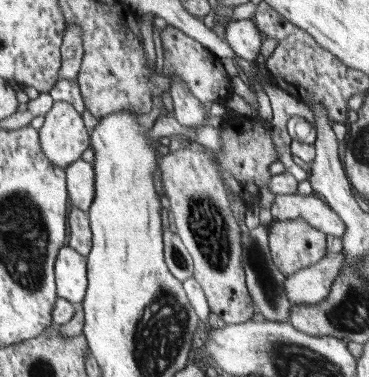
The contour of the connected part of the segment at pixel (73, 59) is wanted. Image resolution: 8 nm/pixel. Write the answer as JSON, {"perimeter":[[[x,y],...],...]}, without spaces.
{"perimeter":[[[78,24],[66,27],[66,38],[62,45],[62,69],[60,77],[76,80],[83,58],[83,29]]]}

